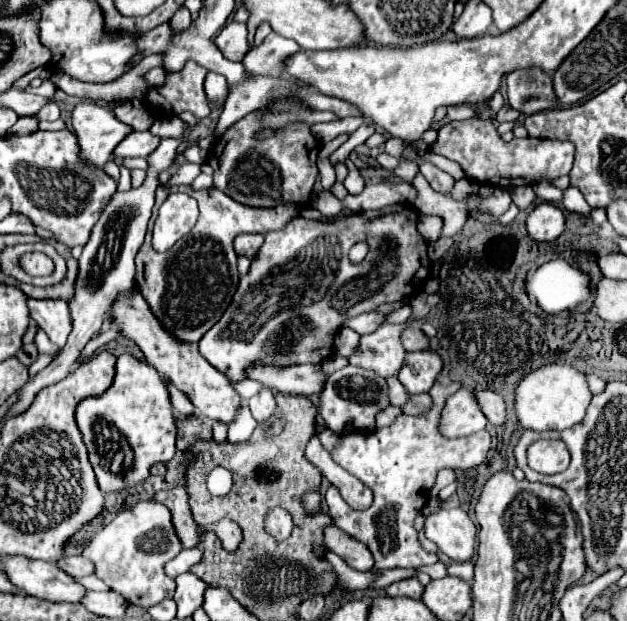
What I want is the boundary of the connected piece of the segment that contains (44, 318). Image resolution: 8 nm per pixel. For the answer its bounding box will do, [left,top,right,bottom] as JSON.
[28,298,72,348]

